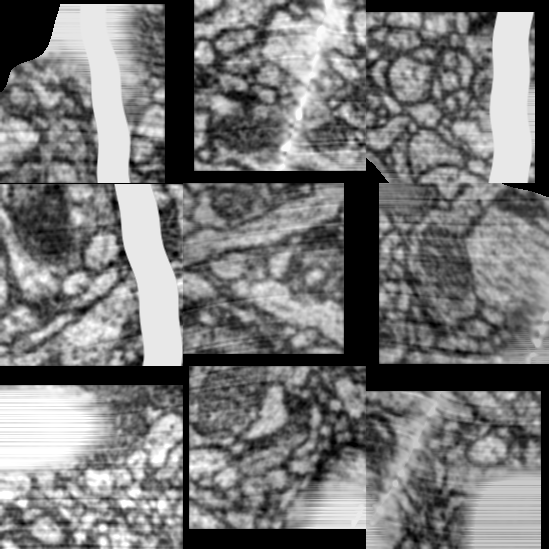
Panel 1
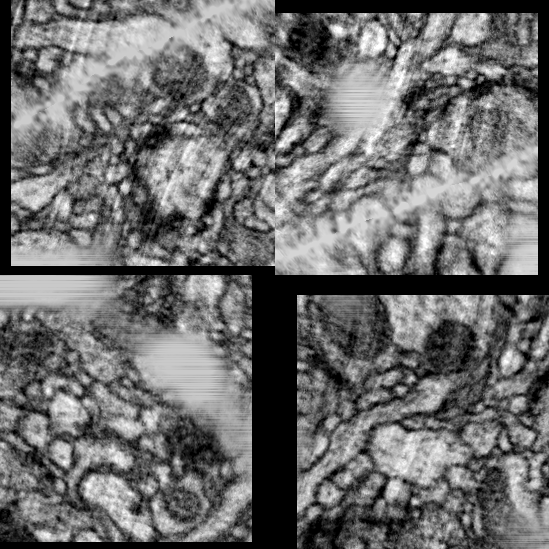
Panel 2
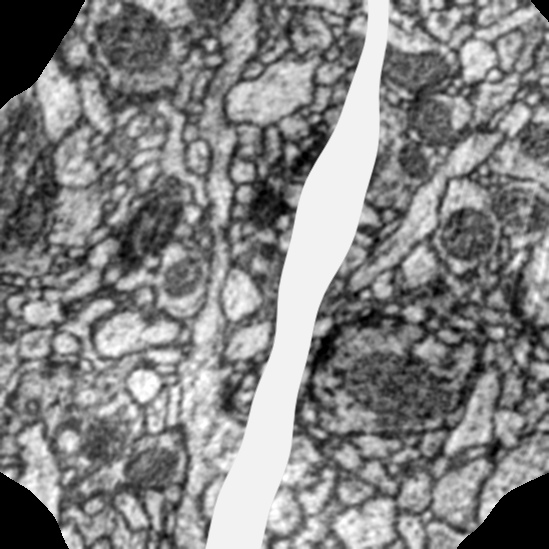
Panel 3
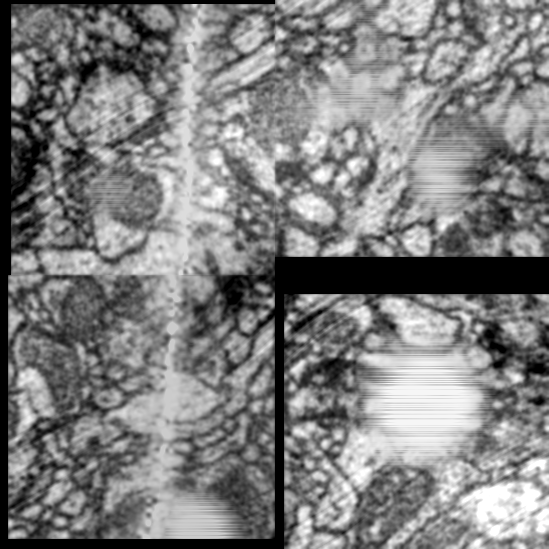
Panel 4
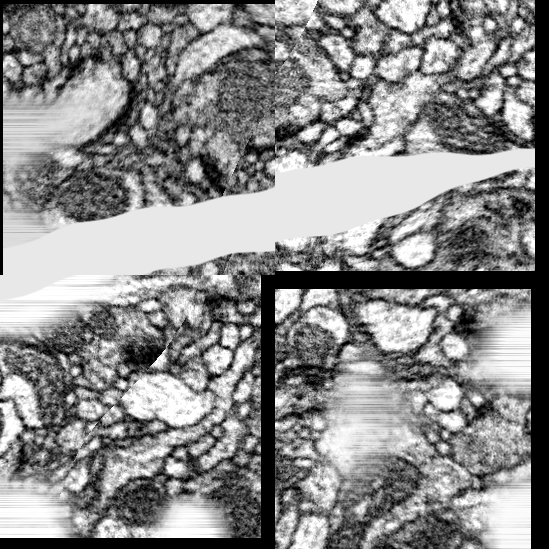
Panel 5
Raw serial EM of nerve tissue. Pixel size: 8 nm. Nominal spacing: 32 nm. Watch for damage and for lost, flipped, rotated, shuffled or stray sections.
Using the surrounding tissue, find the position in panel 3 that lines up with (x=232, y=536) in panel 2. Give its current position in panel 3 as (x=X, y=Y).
(x=241, y=256)

